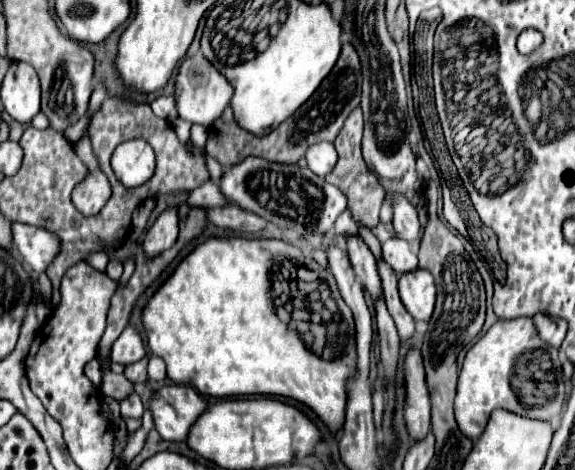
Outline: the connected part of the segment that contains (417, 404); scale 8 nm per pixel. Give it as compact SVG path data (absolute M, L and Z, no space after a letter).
M410 350L404 360L406 372L406 424L412 440L420 440L430 430L430 396L426 388L426 376L422 356L418 350Z

